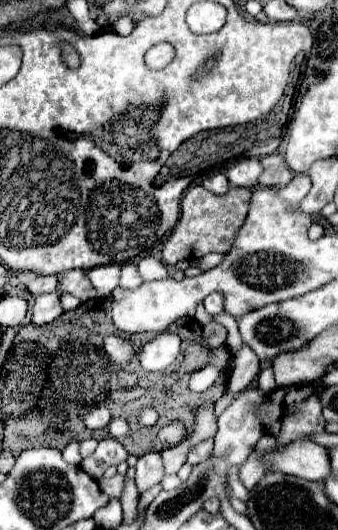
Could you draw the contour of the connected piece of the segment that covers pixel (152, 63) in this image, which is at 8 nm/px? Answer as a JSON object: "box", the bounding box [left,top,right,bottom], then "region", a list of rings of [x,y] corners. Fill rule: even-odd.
{"box":[145,43,175,69],"region":[[[159,43],[152,46],[145,55],[147,66],[162,69],[175,57],[175,49],[169,43]]]}

